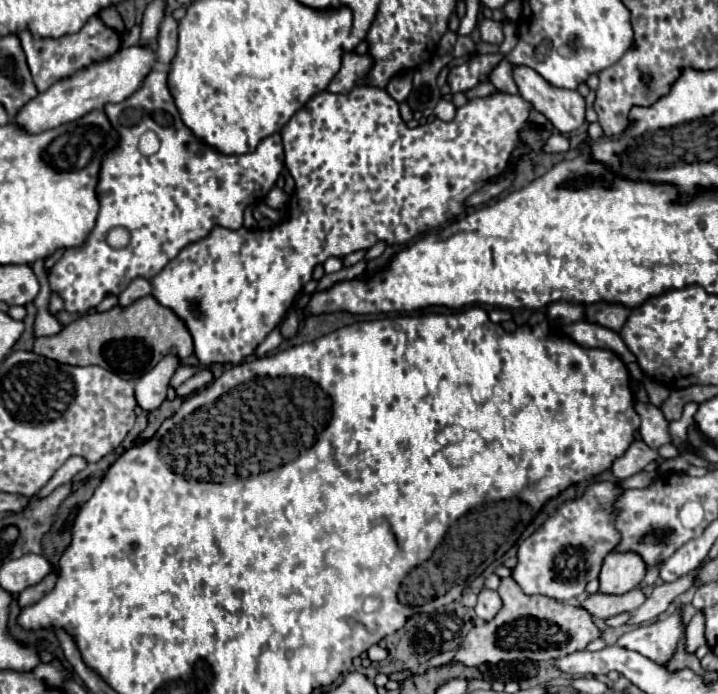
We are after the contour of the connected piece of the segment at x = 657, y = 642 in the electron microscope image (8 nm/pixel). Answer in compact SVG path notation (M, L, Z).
M675 610L667 620L649 624L649 626L639 626L627 634L623 634L617 644L635 650L655 664L667 664L675 652L677 652L677 642L683 634L681 626L681 610Z

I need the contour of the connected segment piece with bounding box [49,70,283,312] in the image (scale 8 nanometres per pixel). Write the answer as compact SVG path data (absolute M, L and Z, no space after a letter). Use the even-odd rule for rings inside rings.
M153 70L147 78L145 84L127 100L119 104L107 104L105 114L109 116L113 128L119 132L119 146L105 154L101 174L99 174L99 184L97 184L97 194L99 194L99 216L93 232L89 234L87 242L83 248L73 248L67 250L55 264L55 268L49 274L49 286L53 292L61 294L65 300L65 310L69 312L87 312L89 308L95 308L107 294L121 294L127 284L137 278L153 278L163 270L163 266L173 260L181 248L185 248L191 242L197 242L209 234L209 230L219 224L223 228L237 230L243 226L241 212L251 202L263 200L273 184L277 182L277 176L283 168L283 144L281 136L273 134L265 138L255 152L249 154L223 154L209 144L203 144L179 118L175 100L171 96L169 84L167 84L167 72L165 70ZM153 130L161 138L161 148L153 156L143 156L137 148L139 138L143 132ZM115 226L123 226L131 234L131 242L115 250L107 244L107 232Z

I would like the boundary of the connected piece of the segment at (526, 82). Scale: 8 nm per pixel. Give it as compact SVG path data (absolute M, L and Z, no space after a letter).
M511 66L519 94L533 104L559 132L573 132L585 120L585 98L577 90L555 88L533 68Z

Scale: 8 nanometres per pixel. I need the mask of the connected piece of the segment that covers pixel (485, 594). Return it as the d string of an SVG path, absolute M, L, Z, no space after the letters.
M483 588L479 592L479 600L477 600L477 606L475 606L475 614L483 620L491 620L497 612L501 610L501 596L497 590L489 590L489 588Z

